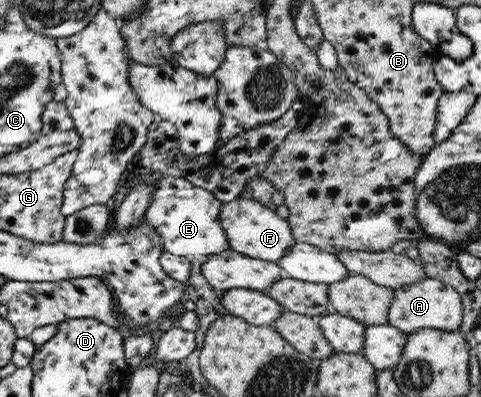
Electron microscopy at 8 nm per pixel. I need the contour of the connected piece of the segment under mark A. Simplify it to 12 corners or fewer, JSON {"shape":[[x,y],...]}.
{"shape":[[425,277],[395,288],[389,324],[406,335],[457,331],[455,287]]}

